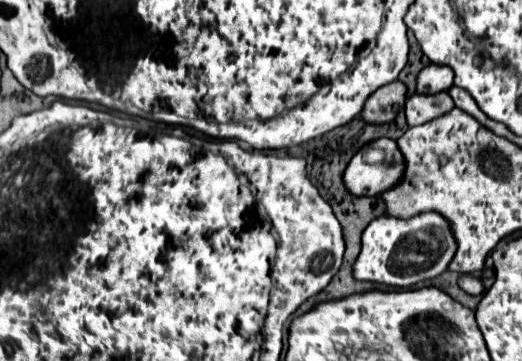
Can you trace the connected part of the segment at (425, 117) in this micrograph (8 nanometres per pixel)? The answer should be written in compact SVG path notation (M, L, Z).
M442 91L436 95L420 95L414 93L408 101L406 101L406 119L408 125L420 125L420 123L428 123L444 113L448 113L454 107L452 97Z

